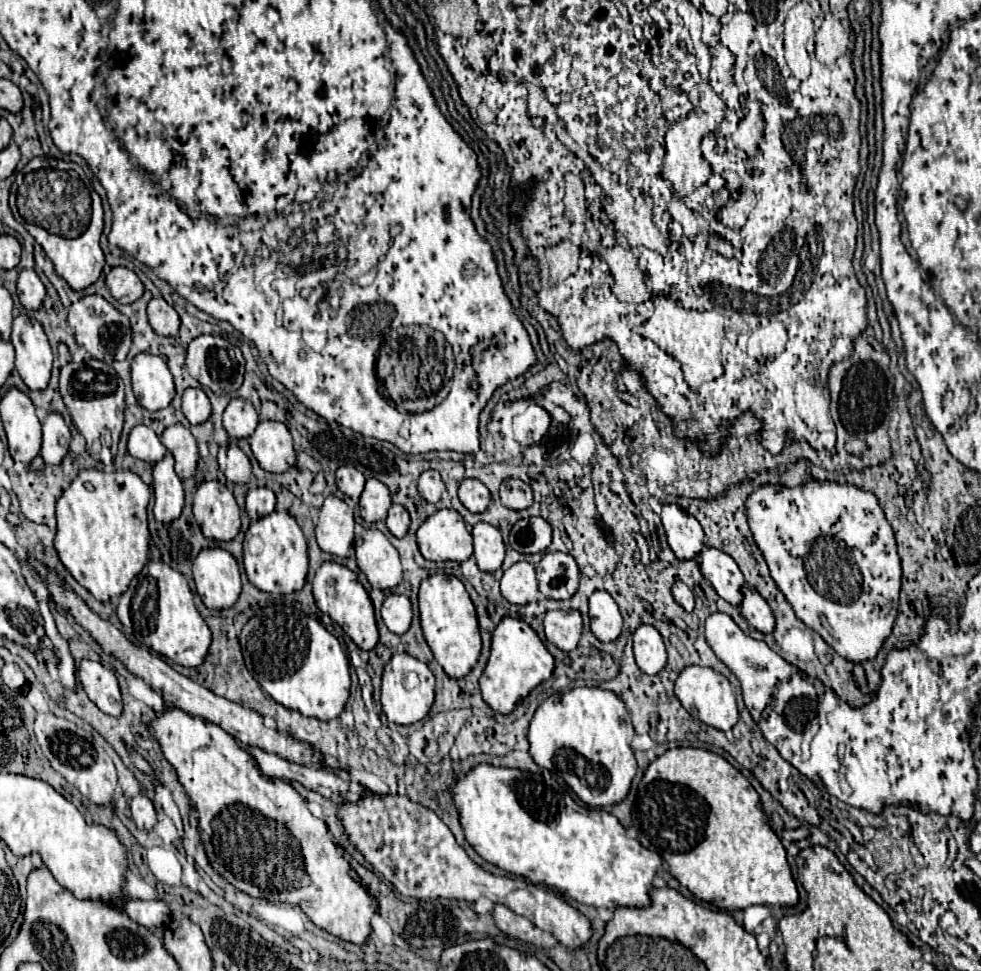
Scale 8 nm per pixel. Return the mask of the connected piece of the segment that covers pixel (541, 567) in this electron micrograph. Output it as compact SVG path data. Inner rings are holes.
M546 553L536 565L540 593L548 599L570 599L580 581L580 569L568 553Z

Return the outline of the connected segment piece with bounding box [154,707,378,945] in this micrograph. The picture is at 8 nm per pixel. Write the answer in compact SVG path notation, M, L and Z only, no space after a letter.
M176 707L154 719L154 737L200 813L200 839L212 867L220 875L246 895L300 905L314 925L344 941L362 945L368 939L372 933L370 919L378 913L378 901L358 881L354 869L332 841L326 823L308 811L306 801L290 783L262 775L250 753L222 727L202 723L202 719L194 719Z

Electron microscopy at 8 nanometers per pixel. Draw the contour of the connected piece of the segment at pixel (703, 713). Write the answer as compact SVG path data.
M696 665L686 667L680 673L678 681L676 681L676 697L680 699L682 707L690 715L698 717L706 725L712 725L716 729L728 731L728 729L732 729L738 723L736 695L734 695L732 685L730 685L730 681L722 673L718 673L718 671L710 669L710 667L696 667Z

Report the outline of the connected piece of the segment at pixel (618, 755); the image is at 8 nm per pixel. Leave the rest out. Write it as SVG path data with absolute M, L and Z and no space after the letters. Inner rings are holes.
M576 687L576 689L570 689L566 693L556 693L552 697L548 697L534 713L532 721L530 721L530 731L528 731L528 741L530 741L530 755L534 759L534 763L542 769L548 769L548 771L556 771L562 775L562 779L574 789L574 793L590 807L606 807L606 805L616 805L616 803L622 803L630 791L630 785L632 785L632 779L636 775L636 759L634 759L634 753L632 753L632 737L634 737L634 727L632 727L632 721L630 721L630 715L624 707L624 703L612 693L612 691L604 691L604 689L598 689L598 687Z

